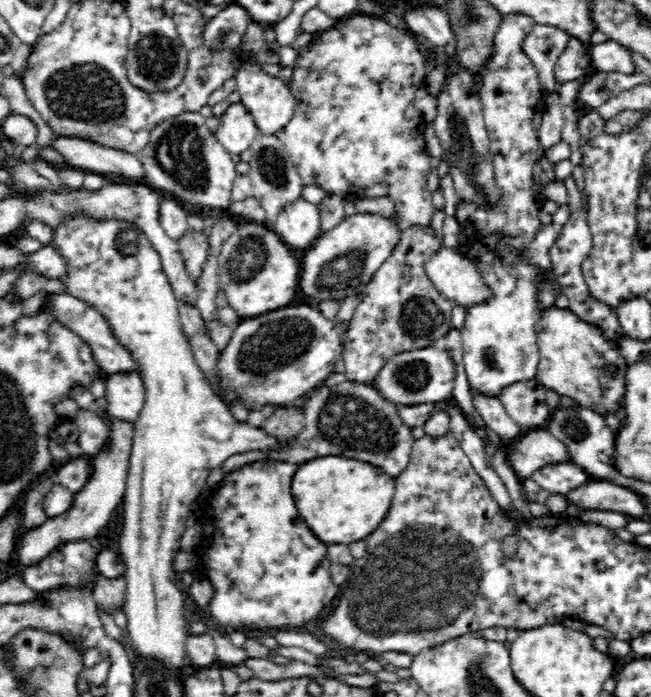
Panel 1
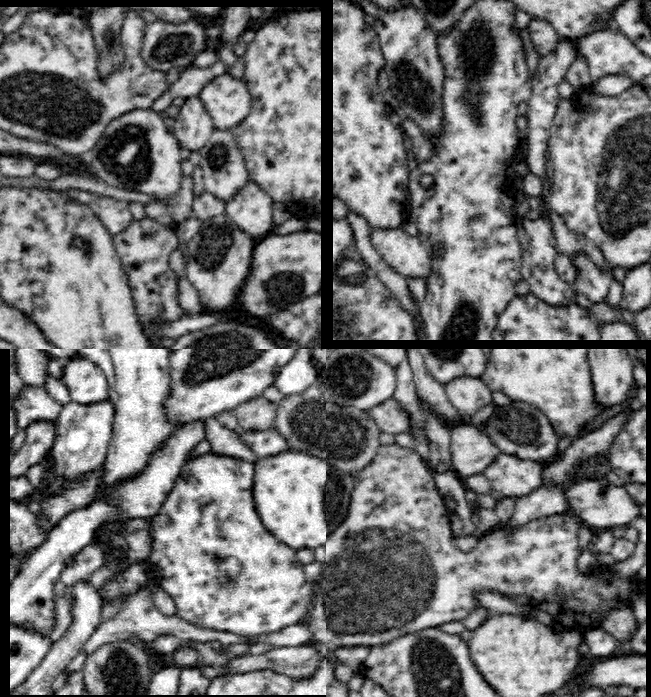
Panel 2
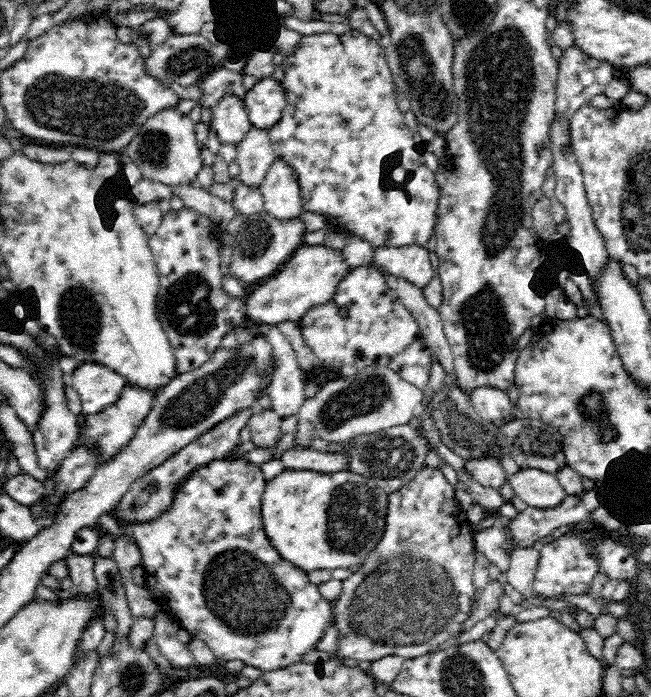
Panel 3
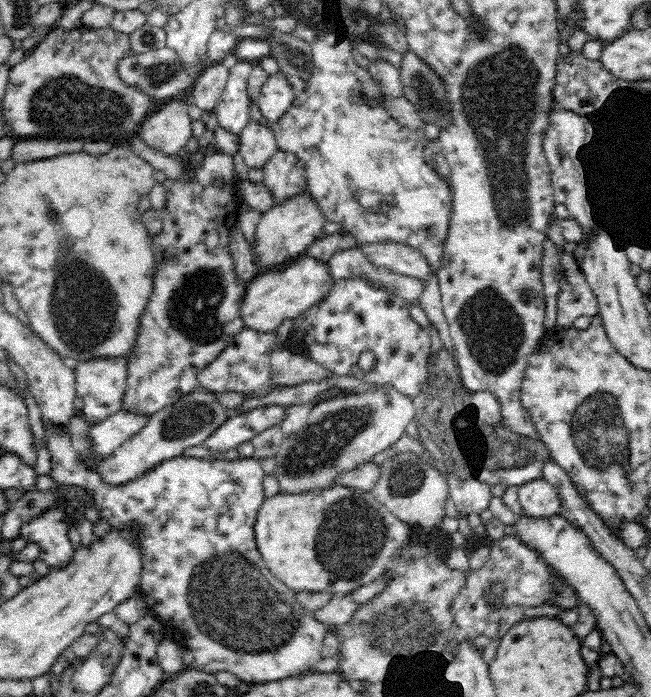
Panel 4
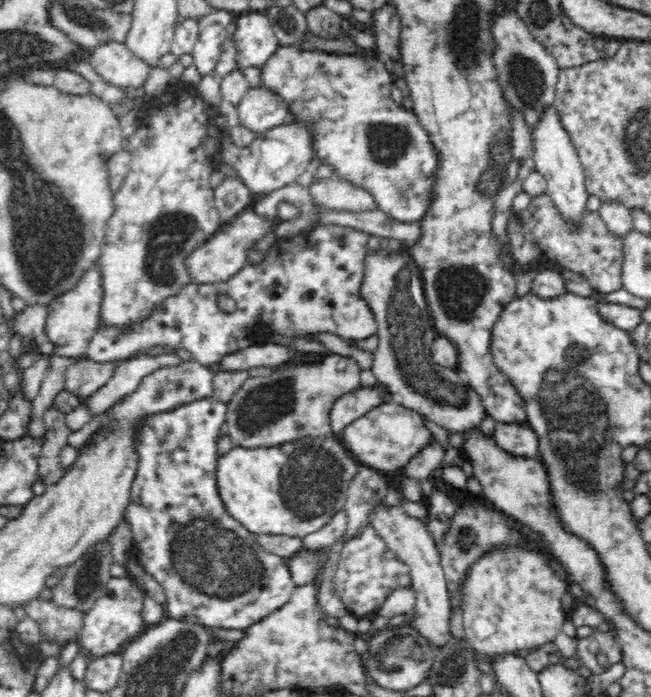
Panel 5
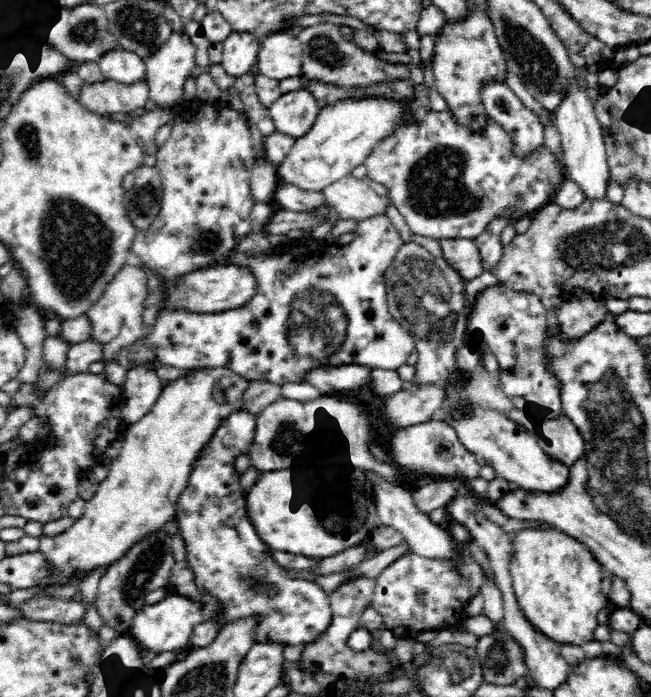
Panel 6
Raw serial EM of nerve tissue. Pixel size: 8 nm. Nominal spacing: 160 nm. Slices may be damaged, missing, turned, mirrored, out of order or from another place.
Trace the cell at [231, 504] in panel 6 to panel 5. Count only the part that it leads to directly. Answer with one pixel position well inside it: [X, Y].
[214, 574]

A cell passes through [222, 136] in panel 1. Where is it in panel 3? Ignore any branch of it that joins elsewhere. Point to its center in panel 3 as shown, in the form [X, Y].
[231, 119]

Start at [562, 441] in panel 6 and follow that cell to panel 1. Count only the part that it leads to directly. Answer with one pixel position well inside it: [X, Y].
[563, 478]

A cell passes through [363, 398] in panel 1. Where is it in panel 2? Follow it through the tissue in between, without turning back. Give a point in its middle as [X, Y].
[350, 438]

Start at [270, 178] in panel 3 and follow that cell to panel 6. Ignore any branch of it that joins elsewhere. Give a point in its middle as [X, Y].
[294, 113]

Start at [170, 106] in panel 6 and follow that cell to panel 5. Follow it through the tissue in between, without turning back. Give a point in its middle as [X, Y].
[154, 18]

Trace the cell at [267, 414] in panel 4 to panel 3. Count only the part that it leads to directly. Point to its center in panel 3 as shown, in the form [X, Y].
[151, 495]

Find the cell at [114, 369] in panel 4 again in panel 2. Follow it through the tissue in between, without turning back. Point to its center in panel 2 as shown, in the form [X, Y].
[87, 384]

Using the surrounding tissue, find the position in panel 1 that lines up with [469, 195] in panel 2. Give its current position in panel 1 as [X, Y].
[503, 204]

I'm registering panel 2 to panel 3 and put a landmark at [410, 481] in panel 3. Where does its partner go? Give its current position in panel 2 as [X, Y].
[382, 465]

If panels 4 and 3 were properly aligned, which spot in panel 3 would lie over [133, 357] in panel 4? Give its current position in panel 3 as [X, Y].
[128, 352]

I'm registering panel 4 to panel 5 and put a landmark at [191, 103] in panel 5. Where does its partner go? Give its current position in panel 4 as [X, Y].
[220, 152]

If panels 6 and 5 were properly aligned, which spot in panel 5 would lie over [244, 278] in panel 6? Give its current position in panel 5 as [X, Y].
[213, 261]

